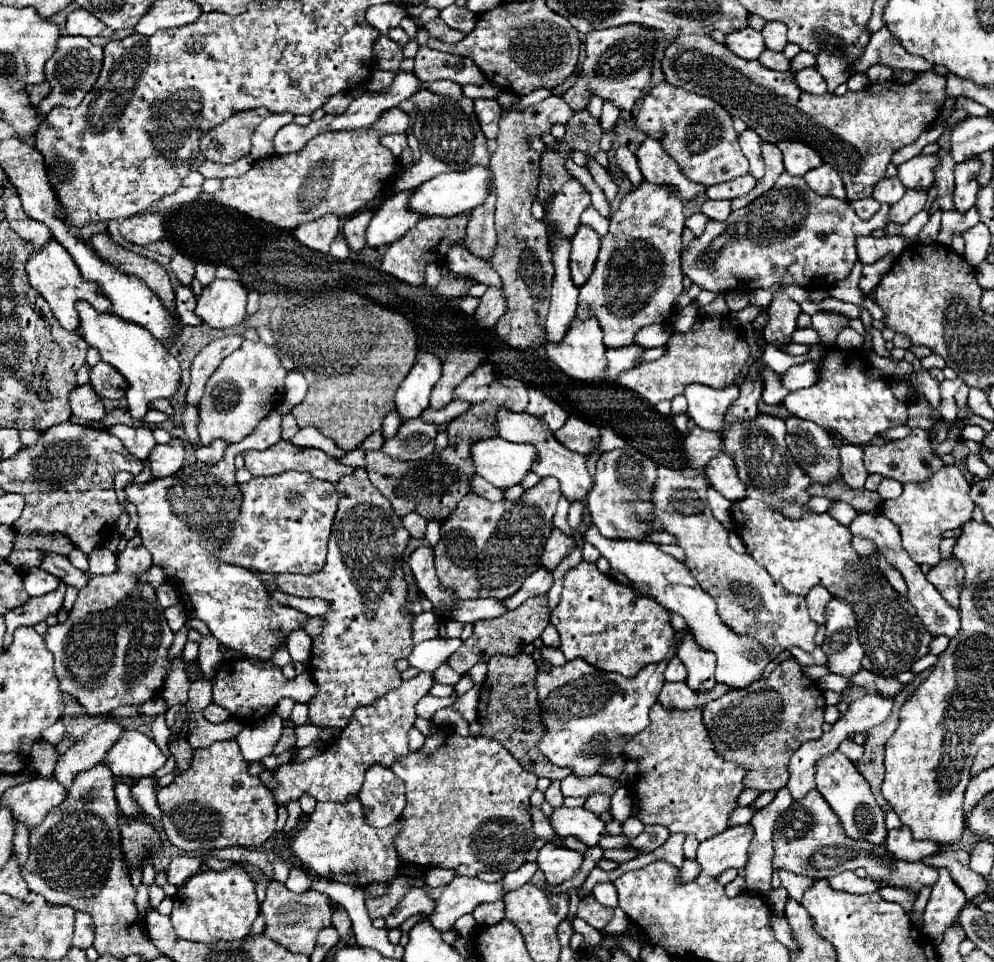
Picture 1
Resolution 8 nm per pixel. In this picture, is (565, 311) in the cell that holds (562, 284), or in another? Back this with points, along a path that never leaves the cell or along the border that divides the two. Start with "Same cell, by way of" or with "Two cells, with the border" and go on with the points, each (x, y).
Same cell, by way of (561, 298)

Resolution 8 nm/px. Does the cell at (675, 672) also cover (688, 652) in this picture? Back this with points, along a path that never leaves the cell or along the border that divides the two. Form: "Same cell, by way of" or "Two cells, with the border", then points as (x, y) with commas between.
Two cells, with the border (674, 655), (681, 659), (681, 662), (683, 662), (685, 668), (687, 669), (687, 677), (685, 681)

